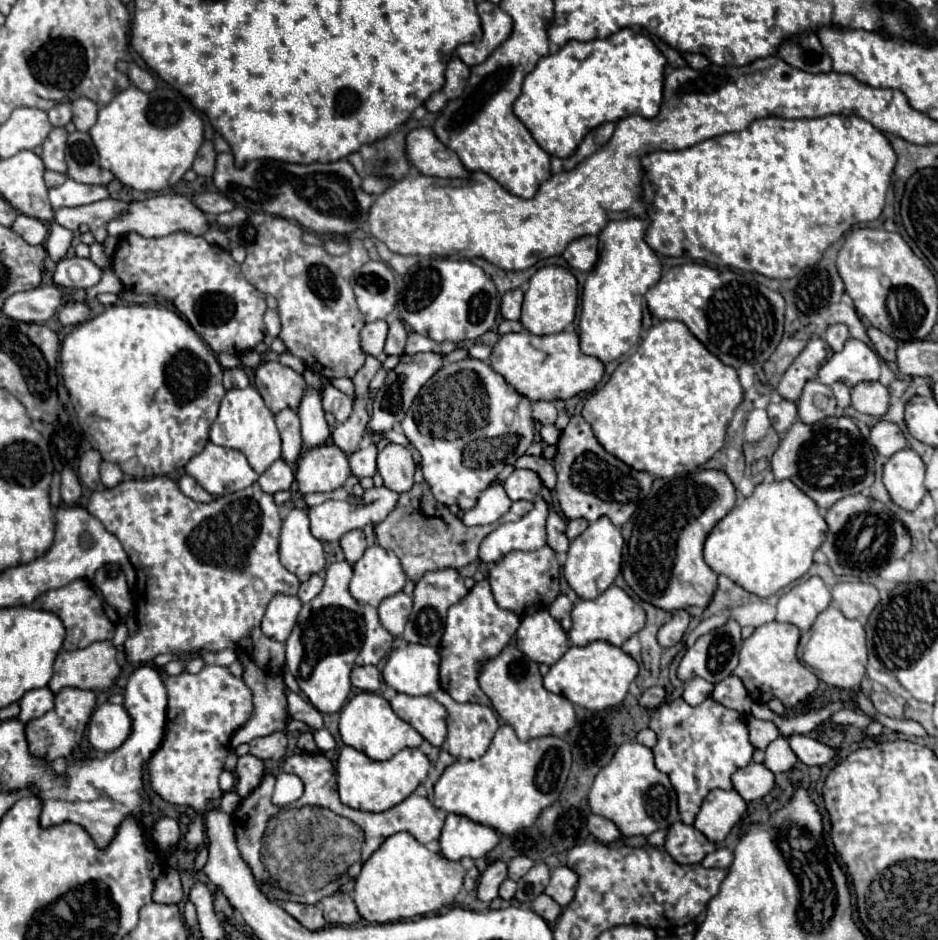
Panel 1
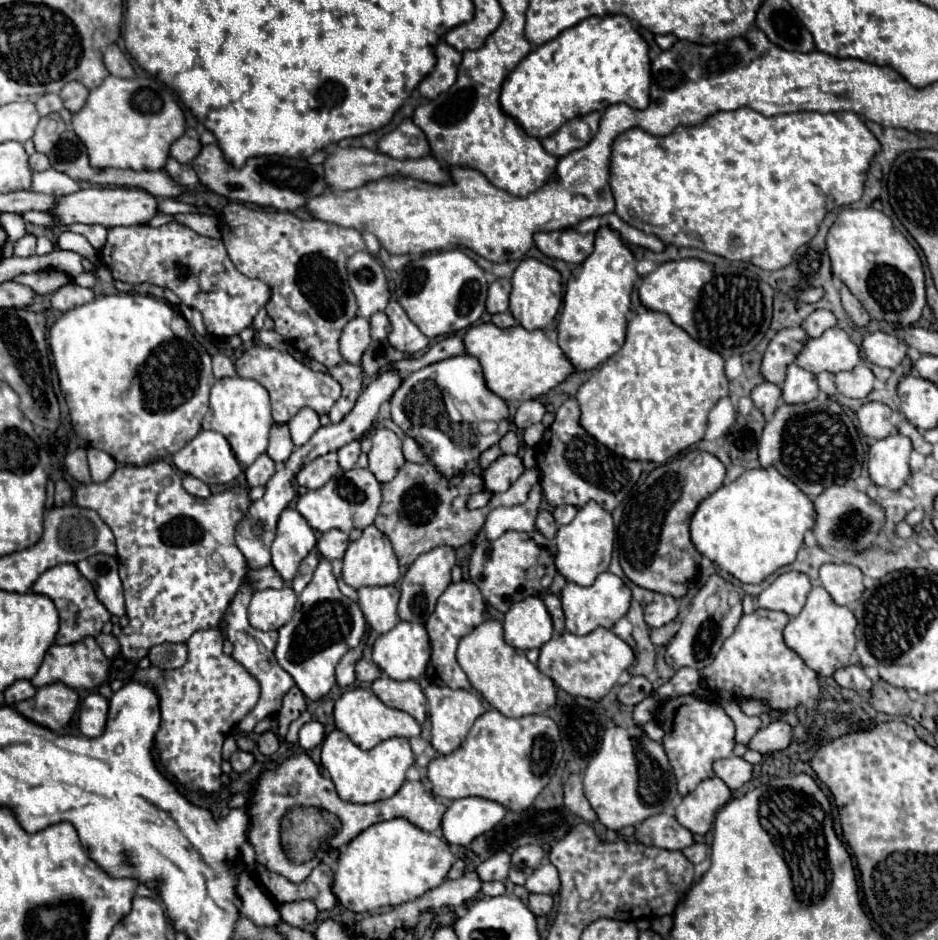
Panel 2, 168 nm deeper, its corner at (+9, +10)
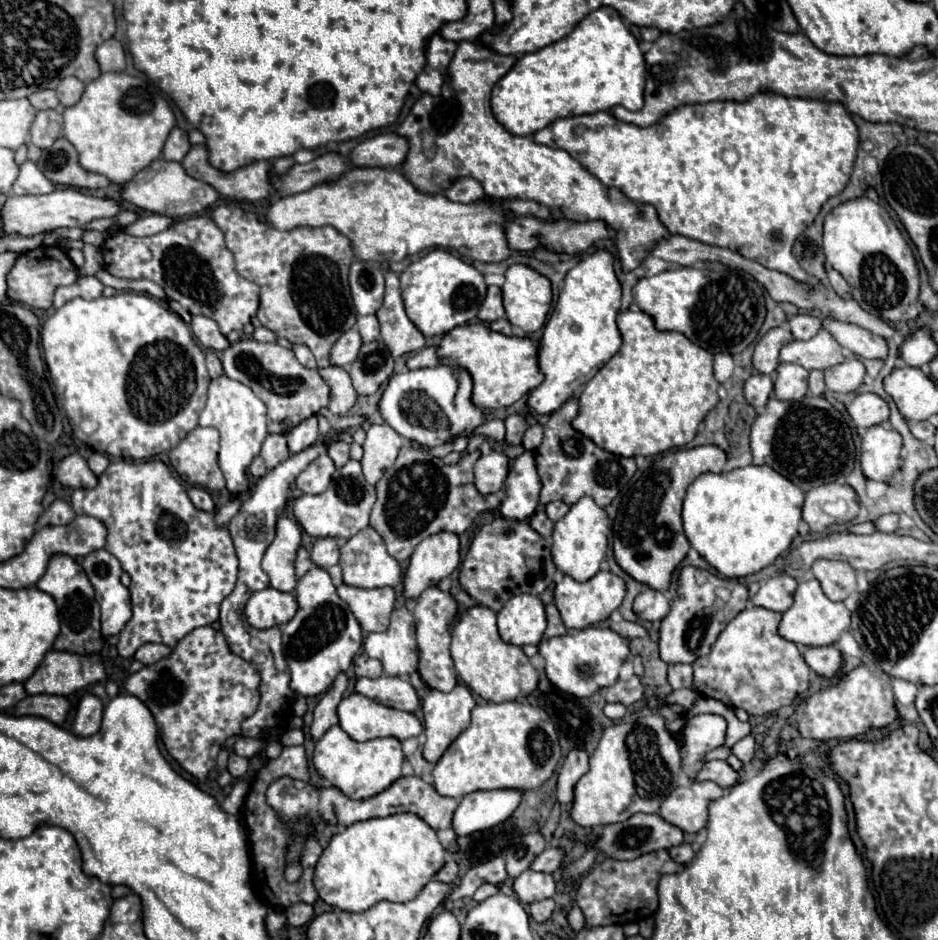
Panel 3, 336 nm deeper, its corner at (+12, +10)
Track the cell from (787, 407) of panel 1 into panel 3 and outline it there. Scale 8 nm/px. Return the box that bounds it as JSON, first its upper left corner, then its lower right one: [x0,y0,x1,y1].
[743,374,773,408]

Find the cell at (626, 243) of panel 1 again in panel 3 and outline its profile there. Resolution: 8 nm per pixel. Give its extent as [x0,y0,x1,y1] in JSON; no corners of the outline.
[527,250,621,414]

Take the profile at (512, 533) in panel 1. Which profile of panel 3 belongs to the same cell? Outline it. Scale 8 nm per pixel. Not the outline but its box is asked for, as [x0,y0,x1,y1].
[501,452,541,520]

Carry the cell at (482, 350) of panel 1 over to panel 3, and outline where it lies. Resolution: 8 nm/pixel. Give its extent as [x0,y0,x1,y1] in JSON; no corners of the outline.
[407,346,439,370]

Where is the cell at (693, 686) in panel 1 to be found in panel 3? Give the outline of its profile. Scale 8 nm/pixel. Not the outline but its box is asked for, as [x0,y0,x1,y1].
[667,664,693,690]

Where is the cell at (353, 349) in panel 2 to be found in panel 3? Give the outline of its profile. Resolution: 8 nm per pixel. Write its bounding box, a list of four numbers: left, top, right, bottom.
[329,328,361,368]

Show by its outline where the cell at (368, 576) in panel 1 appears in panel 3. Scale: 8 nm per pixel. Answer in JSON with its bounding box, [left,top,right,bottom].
[339,526,401,588]

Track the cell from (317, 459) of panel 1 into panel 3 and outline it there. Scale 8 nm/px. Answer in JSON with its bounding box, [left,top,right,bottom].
[295,452,335,494]

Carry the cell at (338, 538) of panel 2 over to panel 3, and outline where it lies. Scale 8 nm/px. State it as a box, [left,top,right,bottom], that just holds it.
[311,538,339,568]

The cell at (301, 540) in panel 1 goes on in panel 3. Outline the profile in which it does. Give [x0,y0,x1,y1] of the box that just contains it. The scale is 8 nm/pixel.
[263,518,301,592]

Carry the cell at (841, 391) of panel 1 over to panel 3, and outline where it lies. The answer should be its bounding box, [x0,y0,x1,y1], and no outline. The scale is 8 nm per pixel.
[809,370,825,396]

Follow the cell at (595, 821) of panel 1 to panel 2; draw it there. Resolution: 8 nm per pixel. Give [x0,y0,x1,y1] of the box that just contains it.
[564,774,596,822]

